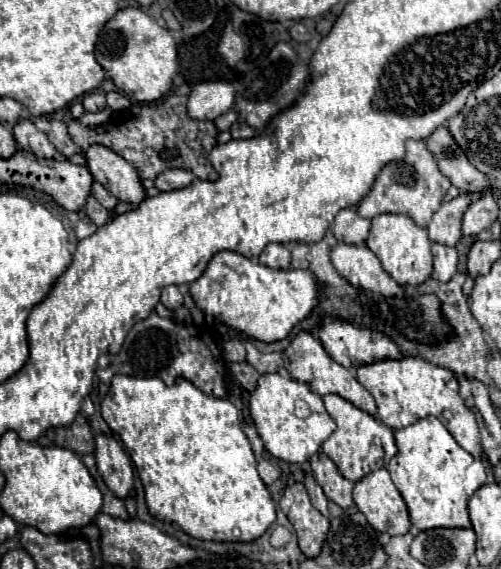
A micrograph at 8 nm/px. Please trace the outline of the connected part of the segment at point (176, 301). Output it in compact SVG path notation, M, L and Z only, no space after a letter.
M175 285L165 287L163 293L161 293L161 303L163 303L167 309L171 309L171 311L177 309L177 307L181 307L181 305L183 305L183 295L181 295L179 287L175 287Z

